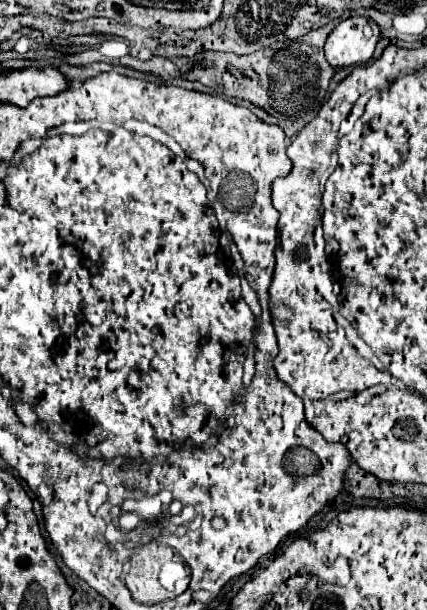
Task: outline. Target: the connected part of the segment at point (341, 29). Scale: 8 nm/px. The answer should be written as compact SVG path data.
M365 16L343 20L325 42L325 58L331 68L347 68L371 60L379 40L379 26Z

